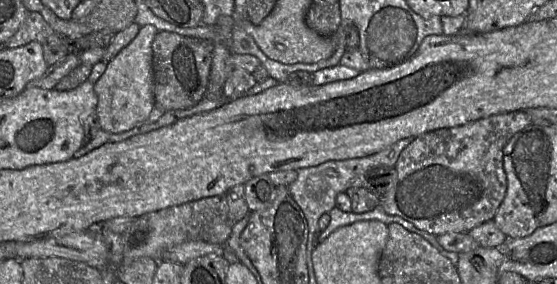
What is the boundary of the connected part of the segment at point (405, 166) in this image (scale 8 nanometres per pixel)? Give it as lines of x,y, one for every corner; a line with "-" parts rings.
513,111
415,137
400,153
395,165
396,181
389,192
381,198
380,204
387,214
399,216
418,229
435,236
451,232
467,233
487,221
493,221
507,190
503,149
515,133
530,124
534,123
526,111

